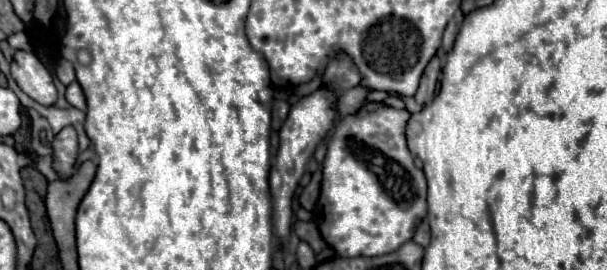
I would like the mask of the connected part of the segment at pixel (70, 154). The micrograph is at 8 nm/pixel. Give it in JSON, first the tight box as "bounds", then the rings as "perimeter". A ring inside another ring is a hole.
{"bounds":[53,127,77,177],"perimeter":[[[65,127],[65,131],[61,131],[55,141],[53,141],[53,149],[55,149],[55,169],[61,177],[69,177],[73,173],[73,163],[77,159],[77,133],[73,127]]]}

